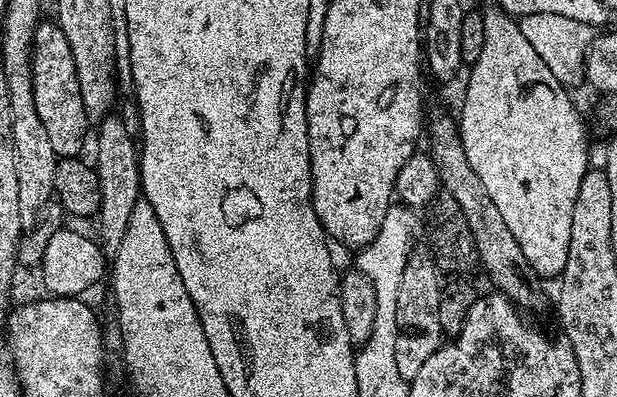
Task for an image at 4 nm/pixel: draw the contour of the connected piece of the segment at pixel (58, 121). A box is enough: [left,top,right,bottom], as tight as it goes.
[32,21,90,157]

